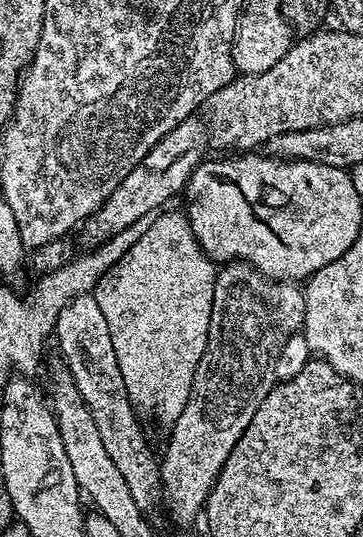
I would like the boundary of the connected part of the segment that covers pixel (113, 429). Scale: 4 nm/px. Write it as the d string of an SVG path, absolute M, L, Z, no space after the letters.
M94 295L75 297L61 310L53 340L59 343L58 355L66 364L69 374L73 374L73 382L77 384L77 391L85 400L85 406L89 406L89 414L97 424L109 458L113 458L113 466L121 470L125 486L129 486L129 494L133 494L140 507L147 508L153 494L159 490L160 461L151 453L139 429L136 411L127 397L125 378L121 378L121 366L117 366L117 354L113 354L113 340L109 338L105 314L101 314L101 306L97 306Z

